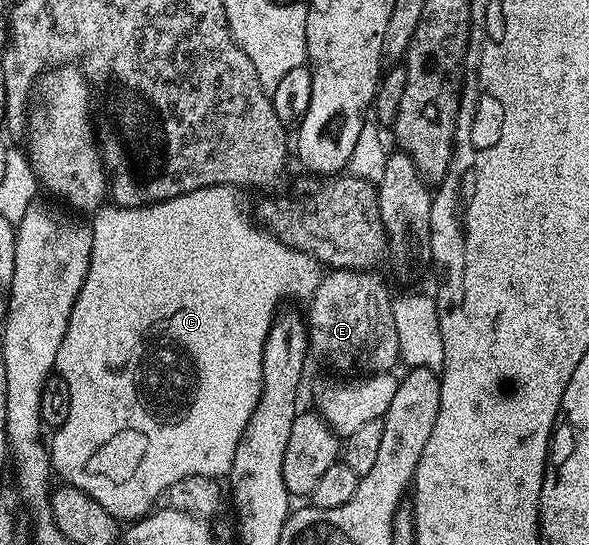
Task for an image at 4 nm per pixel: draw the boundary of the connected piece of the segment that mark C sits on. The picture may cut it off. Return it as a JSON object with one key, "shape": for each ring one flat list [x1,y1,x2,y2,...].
{"shape":[[213,185,139,209,103,207,93,214,92,255,88,275,72,307,68,331,64,335,64,343,60,343,54,364,57,376,62,377,68,387,68,423,56,430,51,441,49,438,48,448,53,472,57,476,59,473,65,484,92,495,92,499,96,499,96,503,100,503,100,507,118,518,119,522,133,523,145,517,159,504,164,490,172,487,172,483,180,483,180,479,188,479,188,475,222,479,229,474,240,435,244,435,244,427,248,427,248,419,252,419,252,411,256,411,256,403,262,394,264,343,270,325,279,312,278,304,282,297,310,299,317,291,319,262,299,249,290,249,280,243,265,228,257,224,249,225,234,193,237,192,233,188]]}

